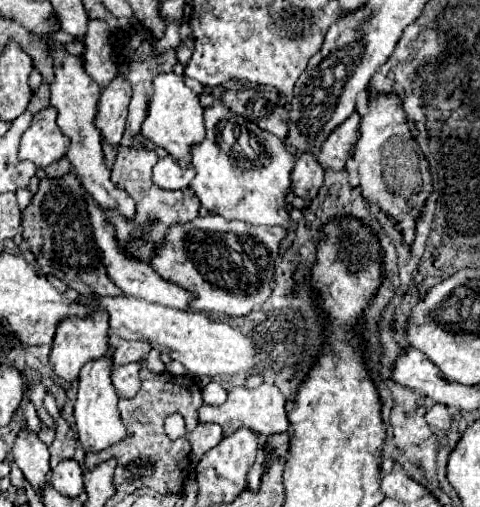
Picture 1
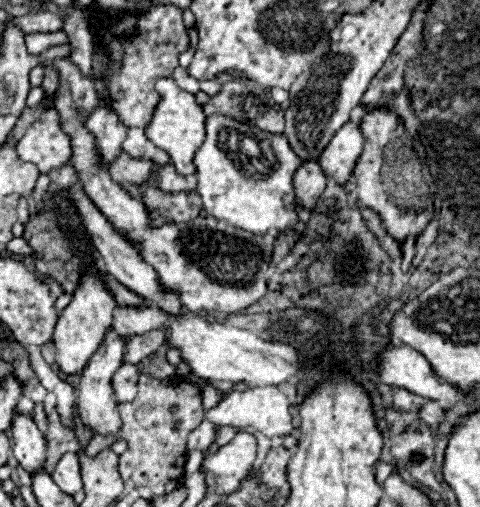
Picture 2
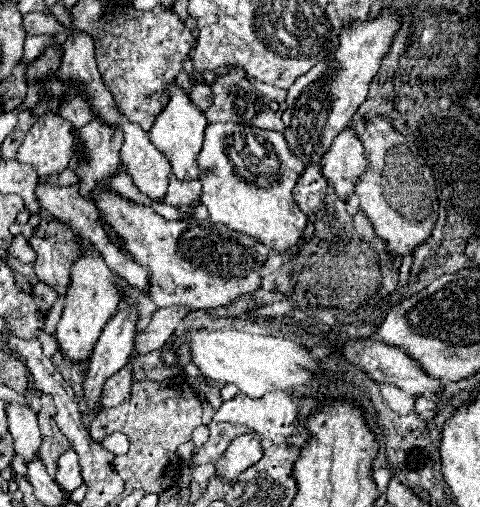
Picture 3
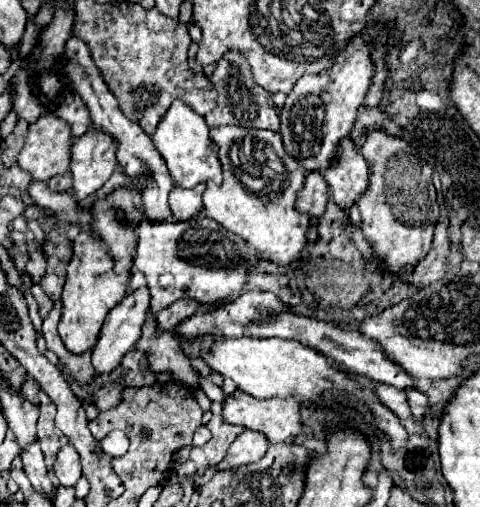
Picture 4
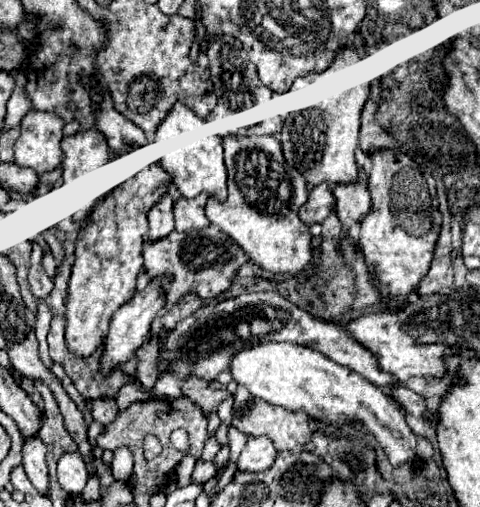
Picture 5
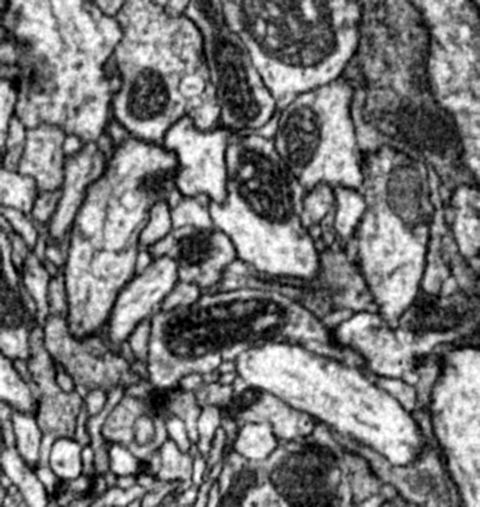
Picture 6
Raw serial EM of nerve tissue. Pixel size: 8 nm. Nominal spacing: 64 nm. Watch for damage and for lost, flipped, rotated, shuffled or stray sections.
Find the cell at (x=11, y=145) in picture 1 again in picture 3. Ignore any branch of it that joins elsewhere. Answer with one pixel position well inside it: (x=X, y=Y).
(x=10, y=178)

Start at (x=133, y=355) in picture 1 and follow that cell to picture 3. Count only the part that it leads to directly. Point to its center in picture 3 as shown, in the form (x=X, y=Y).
(x=162, y=328)

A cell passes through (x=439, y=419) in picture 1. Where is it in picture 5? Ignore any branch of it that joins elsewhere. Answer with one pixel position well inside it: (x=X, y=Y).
(x=414, y=403)

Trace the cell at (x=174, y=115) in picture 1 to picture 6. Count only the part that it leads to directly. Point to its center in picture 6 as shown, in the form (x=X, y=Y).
(x=201, y=156)

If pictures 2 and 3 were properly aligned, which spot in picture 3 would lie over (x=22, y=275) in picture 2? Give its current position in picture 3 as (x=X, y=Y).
(x=22, y=275)

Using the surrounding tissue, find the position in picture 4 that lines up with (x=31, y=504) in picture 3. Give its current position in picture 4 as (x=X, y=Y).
(x=31, y=504)

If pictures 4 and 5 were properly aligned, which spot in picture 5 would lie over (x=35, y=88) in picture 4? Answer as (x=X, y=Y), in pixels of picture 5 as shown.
(x=32, y=81)

